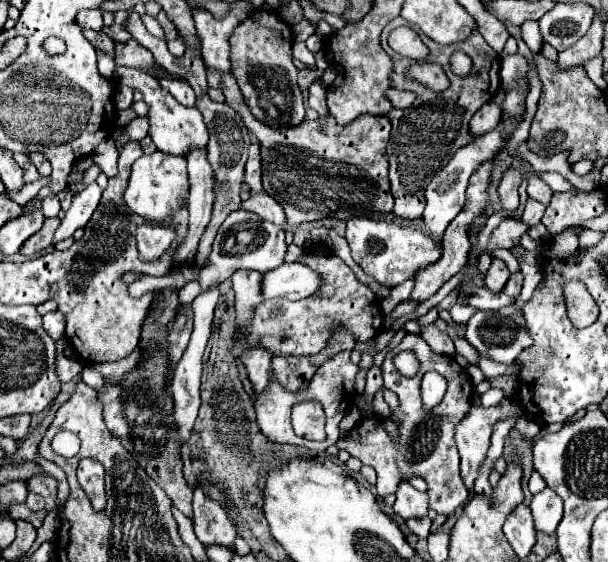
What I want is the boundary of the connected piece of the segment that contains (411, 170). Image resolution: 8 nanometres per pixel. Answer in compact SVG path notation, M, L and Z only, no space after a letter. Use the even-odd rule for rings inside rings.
M397 16L393 22L389 22L381 34L381 44L387 50L387 54L393 58L393 74L391 74L391 84L395 88L409 88L411 92L417 94L417 100L405 108L405 110L391 110L387 116L393 124L391 130L391 140L387 144L387 154L389 154L389 180L391 180L391 194L395 198L395 208L393 214L401 220L407 222L417 222L421 220L421 214L425 210L425 188L427 182L431 182L431 178L443 168L447 166L447 162L451 162L451 158L455 156L455 152L463 146L467 146L469 142L475 140L475 136L469 130L469 120L471 116L487 102L493 100L493 96L499 90L501 84L501 64L499 64L499 54L483 40L481 32L475 28L471 30L471 34L455 44L437 44L437 42L425 42L431 50L427 62L435 62L439 64L447 78L451 80L451 86L443 92L433 92L431 88L423 86L417 80L411 80L407 76L409 66L415 64L415 60L403 58L399 56L389 44L387 44L387 36L391 30L405 26L405 20L401 16ZM453 52L465 52L471 60L473 60L473 68L471 74L467 76L457 76L451 70L449 58Z

